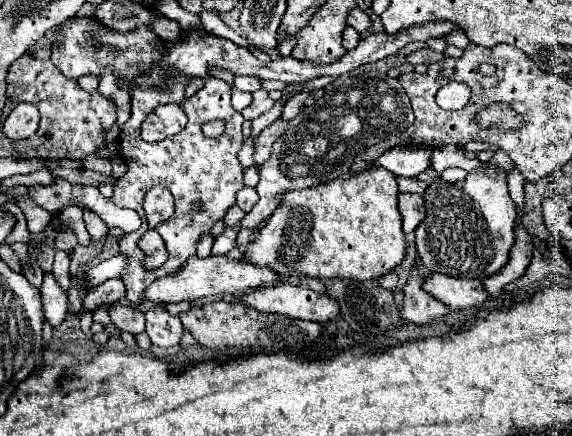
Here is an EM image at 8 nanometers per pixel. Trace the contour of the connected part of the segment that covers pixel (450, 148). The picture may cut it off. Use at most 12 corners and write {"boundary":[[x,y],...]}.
{"boundary":[[462,146],[436,148],[432,168],[442,174],[450,166],[466,172],[484,166],[478,158],[468,160]]}

